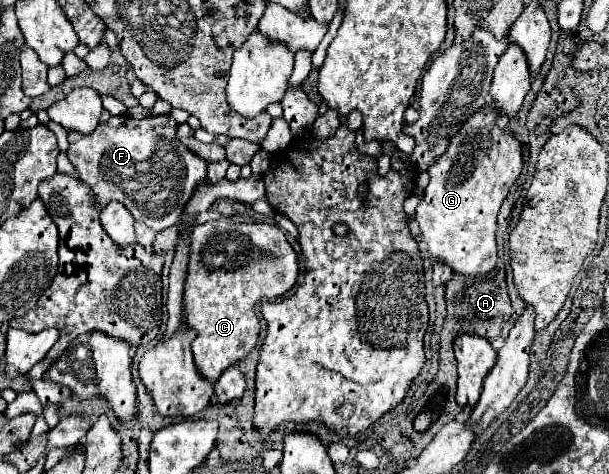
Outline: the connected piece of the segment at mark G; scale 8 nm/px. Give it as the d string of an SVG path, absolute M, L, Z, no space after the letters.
M483 106L459 128L447 152L427 168L431 182L415 216L429 256L443 260L451 270L467 276L483 276L495 268L497 214L523 168L521 144L509 130L497 126L499 116L495 106L489 110Z

